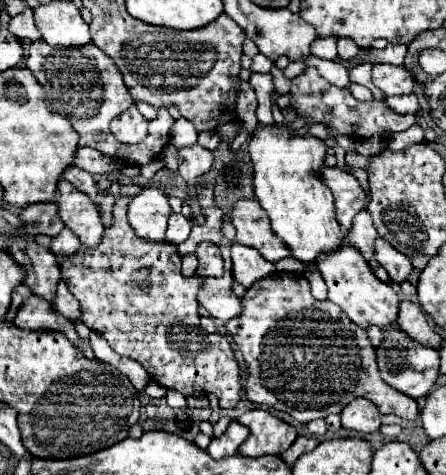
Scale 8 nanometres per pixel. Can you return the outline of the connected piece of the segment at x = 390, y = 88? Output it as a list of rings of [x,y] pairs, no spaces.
[[[378,64],[372,68],[372,82],[386,94],[412,94],[414,92],[414,76],[404,66]]]

